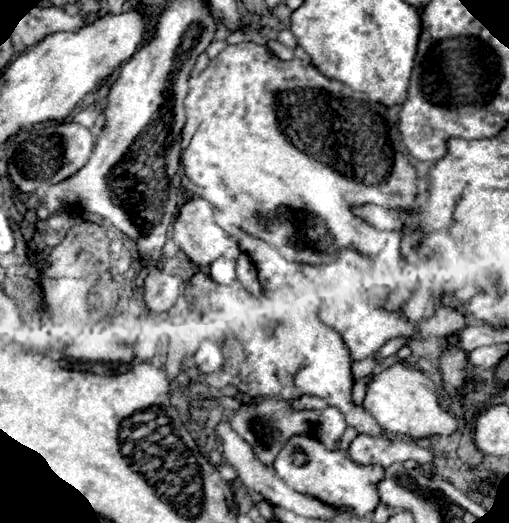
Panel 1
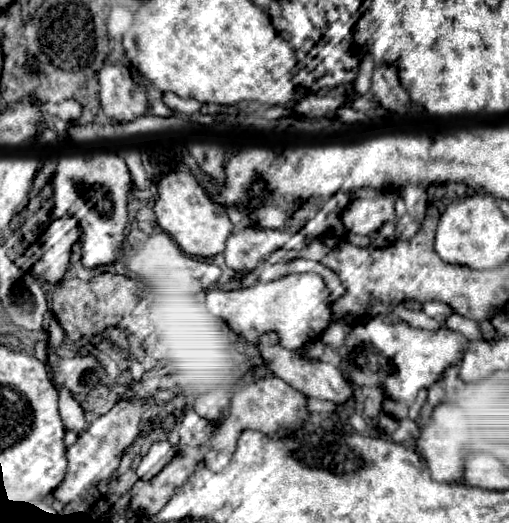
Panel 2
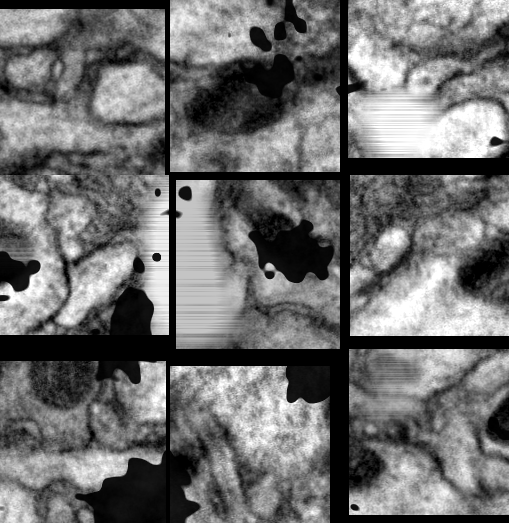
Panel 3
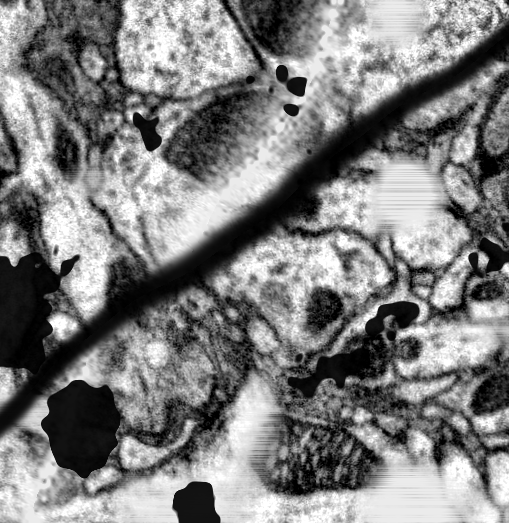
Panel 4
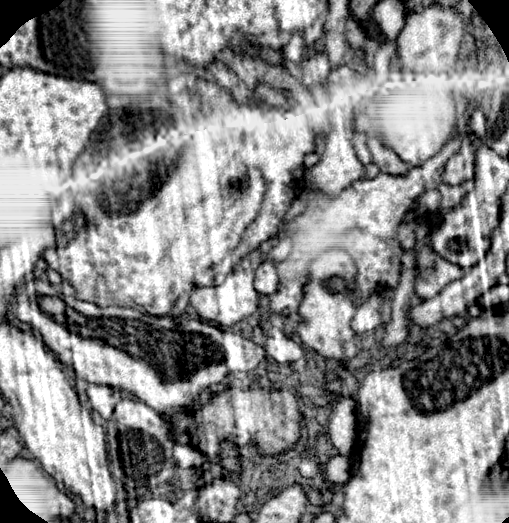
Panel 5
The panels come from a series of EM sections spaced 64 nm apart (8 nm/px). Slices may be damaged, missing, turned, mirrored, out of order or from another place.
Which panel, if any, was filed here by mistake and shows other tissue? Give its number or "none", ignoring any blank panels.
none

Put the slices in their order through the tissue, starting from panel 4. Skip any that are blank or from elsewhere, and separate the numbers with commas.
4, 1, 5, 3, 2

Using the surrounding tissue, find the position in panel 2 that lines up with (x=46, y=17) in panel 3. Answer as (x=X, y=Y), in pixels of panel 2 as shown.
(x=387, y=153)

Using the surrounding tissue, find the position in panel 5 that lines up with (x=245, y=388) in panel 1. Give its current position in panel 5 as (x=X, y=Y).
(x=389, y=288)

